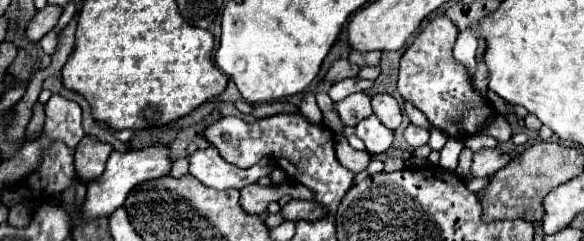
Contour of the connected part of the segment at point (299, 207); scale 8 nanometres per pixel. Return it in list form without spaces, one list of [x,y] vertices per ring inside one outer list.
[[[291,200],[289,204],[283,206],[281,216],[283,220],[289,220],[289,222],[299,222],[299,220],[311,222],[311,220],[323,218],[325,210],[317,206],[313,200]]]

